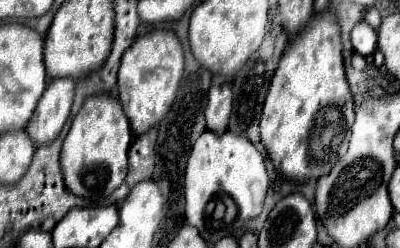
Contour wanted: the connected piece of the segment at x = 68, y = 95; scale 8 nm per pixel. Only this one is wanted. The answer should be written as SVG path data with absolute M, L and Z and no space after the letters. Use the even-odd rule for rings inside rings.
M52 79L46 87L46 95L38 101L34 115L26 127L34 145L46 145L62 131L74 97L76 83L72 79Z

